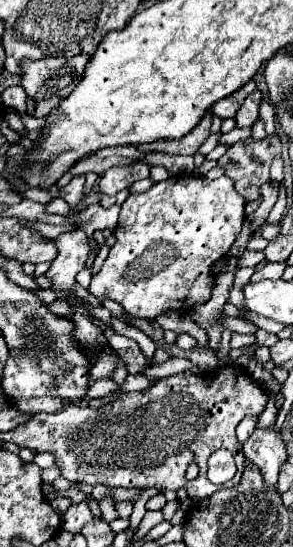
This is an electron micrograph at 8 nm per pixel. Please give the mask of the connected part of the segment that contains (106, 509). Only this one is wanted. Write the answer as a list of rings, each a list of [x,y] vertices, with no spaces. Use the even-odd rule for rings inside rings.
[[[105,495],[103,499],[99,499],[99,507],[101,507],[101,519],[105,521],[105,523],[111,523],[113,519],[117,519],[119,515],[117,515],[117,511],[115,511],[115,499],[113,499],[113,495]]]

